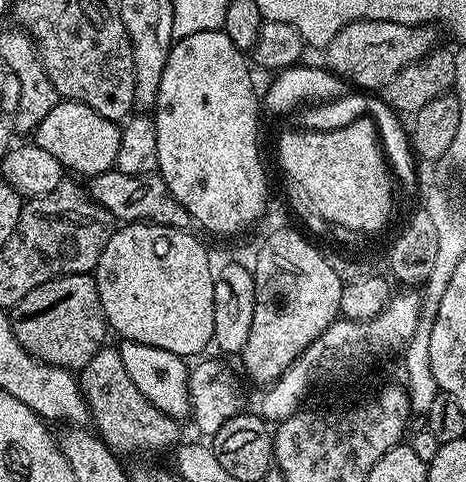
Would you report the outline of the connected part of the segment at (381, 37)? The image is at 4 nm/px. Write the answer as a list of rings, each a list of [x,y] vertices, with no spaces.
[[[360,19],[354,23],[347,23],[343,29],[339,29],[335,37],[331,37],[331,41],[323,49],[325,55],[323,63],[346,84],[354,83],[357,86],[354,88],[381,89],[393,80],[395,73],[419,61],[438,46],[436,30],[438,31],[438,28],[433,25],[408,27],[395,21]]]

